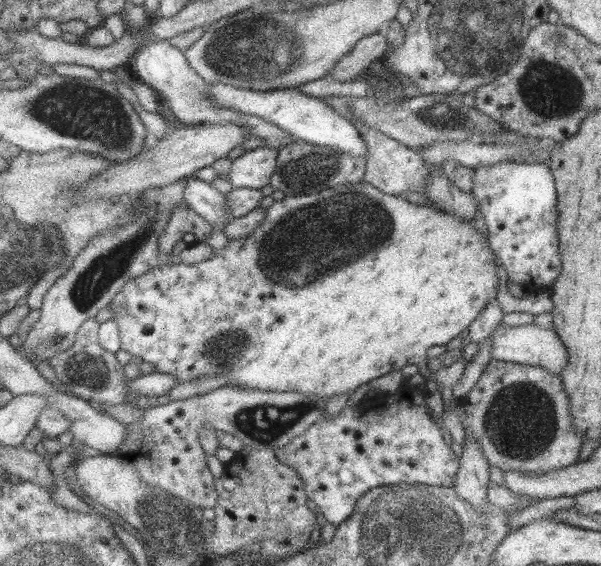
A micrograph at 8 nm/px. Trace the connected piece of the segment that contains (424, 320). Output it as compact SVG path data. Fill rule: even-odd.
M365 182L346 183L314 194L286 195L282 200L274 201L266 210L262 225L247 238L230 240L224 249L214 250L214 257L208 261L195 265L166 264L126 282L108 308L115 313L113 319L119 326L121 349L134 357L140 356L143 362L152 364L154 372L172 374L178 380L178 384L224 374L228 375L228 386L263 391L294 391L331 398L355 390L363 391L370 381L393 371L401 371L408 364L417 364L419 374L428 378L428 349L431 346L446 345L450 340L454 340L458 334L468 329L469 324L480 315L484 307L496 298L499 285L497 262L496 254L488 244L488 238L474 228L474 220L467 221L444 210L414 204L398 195L386 194ZM338 280L346 282L342 290L338 290L340 286L332 284Z

